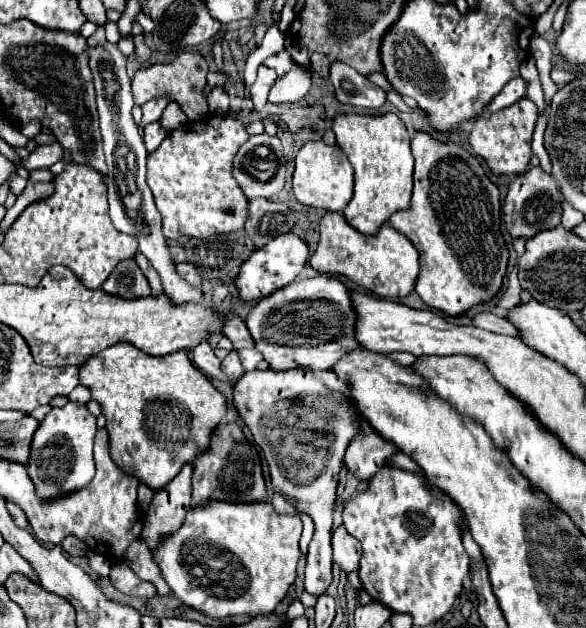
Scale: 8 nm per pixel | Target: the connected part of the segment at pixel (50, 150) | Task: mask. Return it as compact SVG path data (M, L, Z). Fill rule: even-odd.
M54 142L48 146L38 146L26 160L22 160L22 164L26 166L26 170L36 170L36 168L48 168L58 160L62 160L62 146Z

